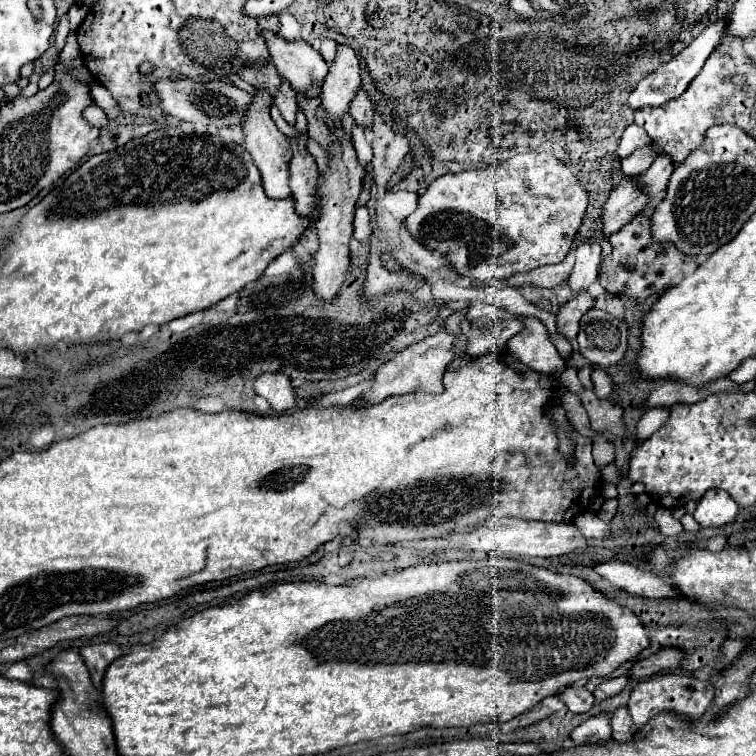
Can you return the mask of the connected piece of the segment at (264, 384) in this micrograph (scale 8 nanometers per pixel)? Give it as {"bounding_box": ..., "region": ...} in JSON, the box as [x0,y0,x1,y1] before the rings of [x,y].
{"bounding_box":[255,373,295,413],"region":[[[263,373],[255,379],[255,393],[267,399],[273,411],[283,413],[295,409],[295,389],[283,373]]]}

